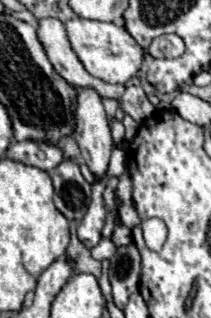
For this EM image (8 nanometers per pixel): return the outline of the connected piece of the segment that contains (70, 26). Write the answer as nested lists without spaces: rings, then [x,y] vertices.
[[[72,18],[66,22],[68,40],[72,44],[72,50],[84,64],[84,68],[94,76],[108,84],[126,84],[136,76],[136,72],[142,66],[142,48],[138,42],[126,32],[126,28],[118,24],[108,22],[96,22],[96,20],[84,20],[84,18]]]

